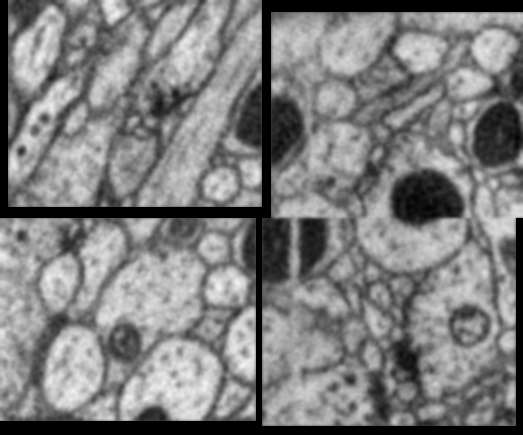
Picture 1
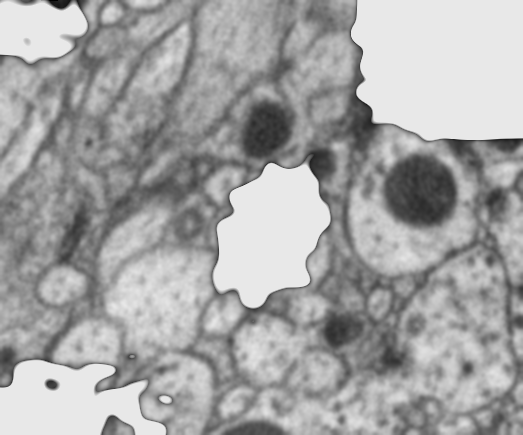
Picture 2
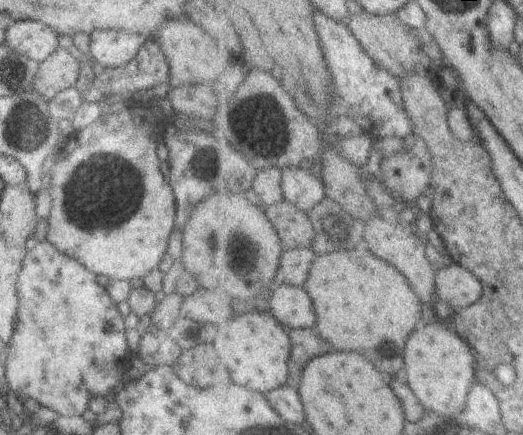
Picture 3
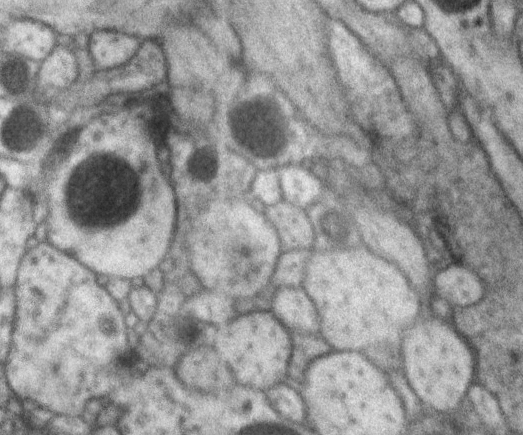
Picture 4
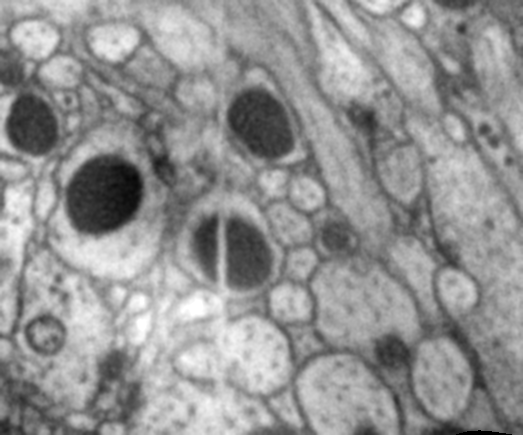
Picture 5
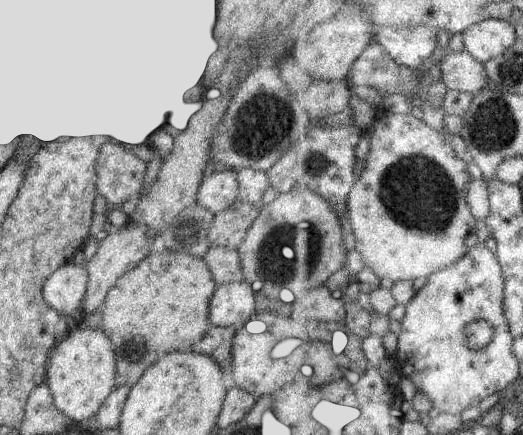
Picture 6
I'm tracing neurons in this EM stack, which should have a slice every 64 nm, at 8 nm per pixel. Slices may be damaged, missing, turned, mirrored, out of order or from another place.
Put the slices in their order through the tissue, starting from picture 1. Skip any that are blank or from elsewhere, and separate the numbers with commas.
1, 5, 6, 3, 4, 2

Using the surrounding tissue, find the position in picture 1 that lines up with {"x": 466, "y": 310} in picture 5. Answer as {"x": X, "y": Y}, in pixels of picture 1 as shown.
{"x": 50, "y": 296}

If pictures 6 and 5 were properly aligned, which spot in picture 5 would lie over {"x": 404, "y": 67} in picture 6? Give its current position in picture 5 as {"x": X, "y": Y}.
{"x": 118, "y": 67}

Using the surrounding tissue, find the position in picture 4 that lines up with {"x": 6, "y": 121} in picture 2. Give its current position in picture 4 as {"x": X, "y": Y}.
{"x": 516, "y": 121}

